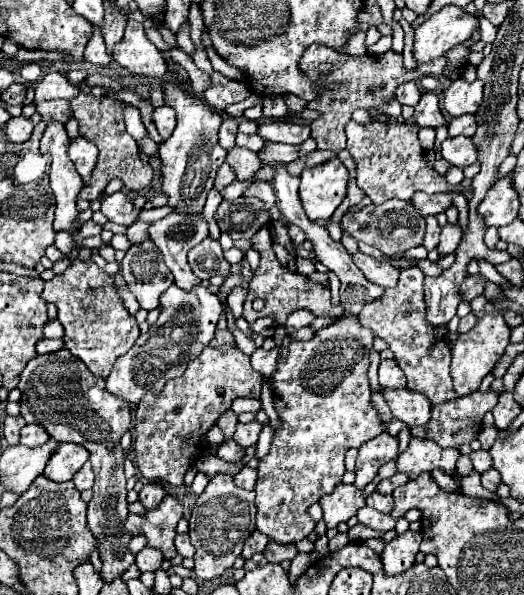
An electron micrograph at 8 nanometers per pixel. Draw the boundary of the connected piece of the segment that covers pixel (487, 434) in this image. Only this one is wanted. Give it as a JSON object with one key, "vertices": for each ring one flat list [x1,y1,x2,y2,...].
{"vertices":[[483,425,480,434,478,434,478,440,481,443,481,448,484,450,489,450,494,444,494,440,497,436,497,429,494,425]]}

